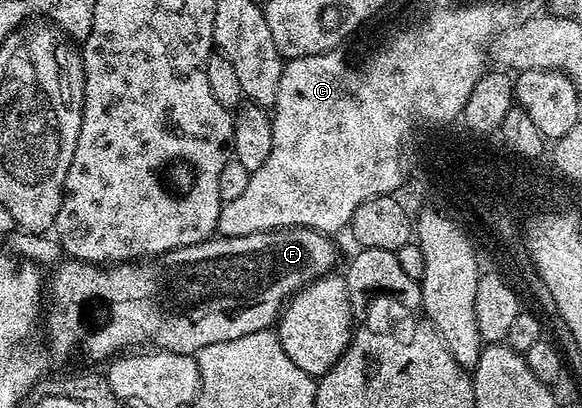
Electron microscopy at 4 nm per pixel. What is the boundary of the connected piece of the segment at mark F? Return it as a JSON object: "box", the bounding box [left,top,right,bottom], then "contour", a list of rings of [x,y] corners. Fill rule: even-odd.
{"box":[42,226,336,363],"contour":[[[295,226],[294,228],[286,228],[285,230],[267,230],[266,232],[258,232],[257,234],[251,234],[250,236],[238,236],[237,238],[226,238],[223,236],[213,236],[208,239],[207,242],[199,242],[198,244],[190,244],[186,248],[178,248],[177,250],[171,250],[170,252],[166,252],[165,254],[161,254],[159,258],[150,258],[147,260],[137,260],[134,262],[118,262],[115,264],[97,264],[95,262],[78,262],[75,260],[64,260],[59,263],[51,271],[52,274],[52,283],[47,283],[46,290],[48,290],[52,295],[47,295],[46,298],[46,317],[42,322],[42,330],[48,333],[48,346],[46,342],[46,350],[49,355],[53,359],[56,358],[72,358],[75,354],[81,354],[84,358],[93,358],[94,361],[103,363],[105,360],[111,359],[113,356],[119,355],[121,352],[127,351],[129,348],[151,348],[153,351],[168,351],[170,353],[180,353],[180,354],[191,354],[193,356],[196,355],[199,350],[202,348],[206,348],[206,344],[222,344],[226,340],[238,340],[238,336],[250,336],[250,332],[262,332],[263,330],[275,327],[277,325],[278,319],[284,309],[288,304],[289,298],[292,295],[297,294],[299,290],[302,289],[303,286],[310,285],[313,280],[316,278],[323,278],[324,275],[333,273],[334,267],[332,266],[336,262],[336,246],[331,237],[327,234],[323,234],[322,232],[318,232],[317,230],[311,230],[310,228],[302,228],[301,226]],[[164,278],[176,278],[176,298],[180,298],[180,314],[168,314],[168,302],[164,302],[164,298],[166,296],[166,288],[164,286]]]}

